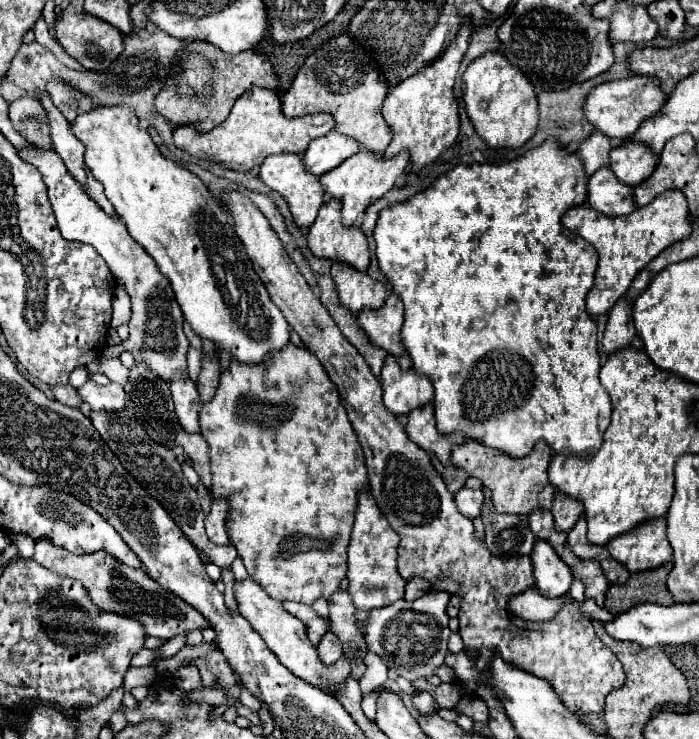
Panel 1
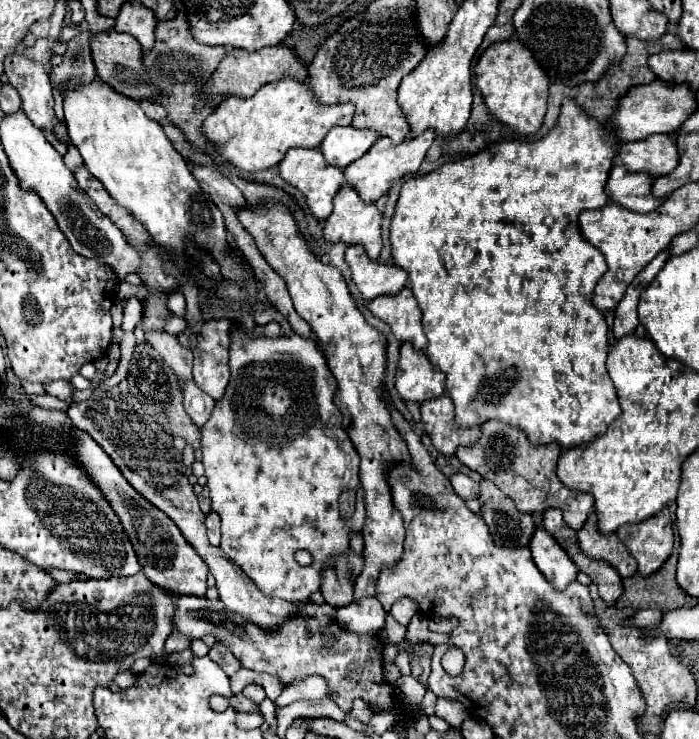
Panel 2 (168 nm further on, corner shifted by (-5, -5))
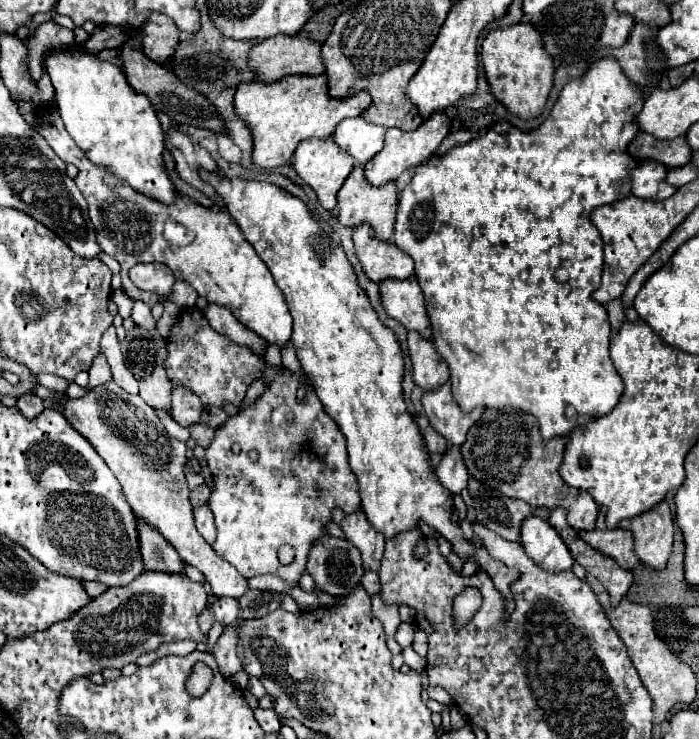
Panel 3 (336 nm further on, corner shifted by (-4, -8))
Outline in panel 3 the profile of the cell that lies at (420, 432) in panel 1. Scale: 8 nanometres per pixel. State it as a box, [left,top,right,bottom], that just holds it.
[422,382,482,448]

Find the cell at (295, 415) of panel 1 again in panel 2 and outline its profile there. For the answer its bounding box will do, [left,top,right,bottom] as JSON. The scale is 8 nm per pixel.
[201,325,365,601]

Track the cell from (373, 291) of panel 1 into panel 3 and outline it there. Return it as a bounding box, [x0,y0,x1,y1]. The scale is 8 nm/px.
[354,226,414,284]

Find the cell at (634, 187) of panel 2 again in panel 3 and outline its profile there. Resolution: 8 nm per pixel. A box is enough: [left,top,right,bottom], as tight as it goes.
[630,160,676,200]

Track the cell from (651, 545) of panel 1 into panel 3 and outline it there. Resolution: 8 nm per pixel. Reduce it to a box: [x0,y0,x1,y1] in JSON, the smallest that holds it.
[618,500,674,570]

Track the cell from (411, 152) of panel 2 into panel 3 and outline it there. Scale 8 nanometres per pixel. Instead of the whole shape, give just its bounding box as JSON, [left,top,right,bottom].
[364,112,450,186]

